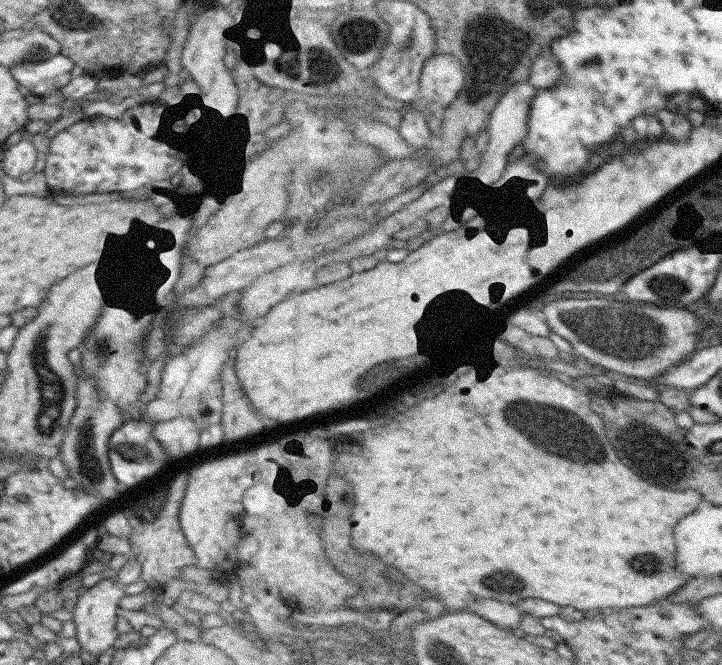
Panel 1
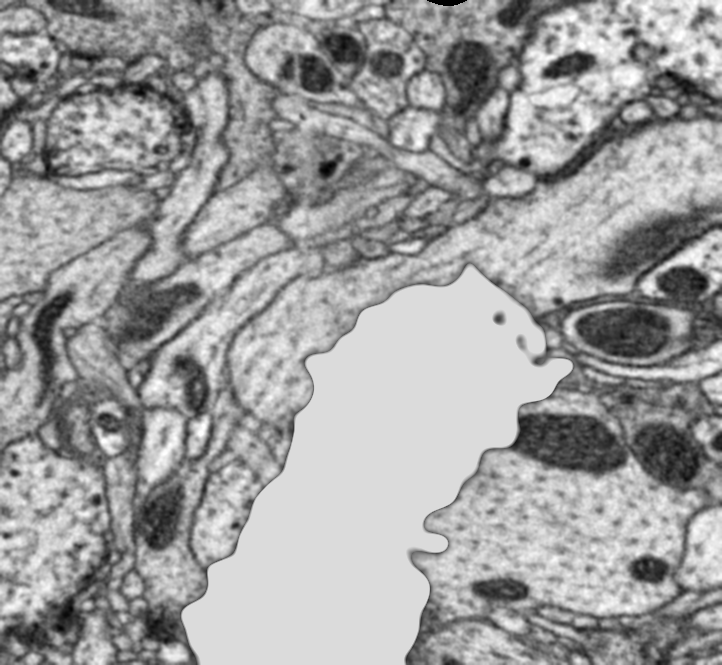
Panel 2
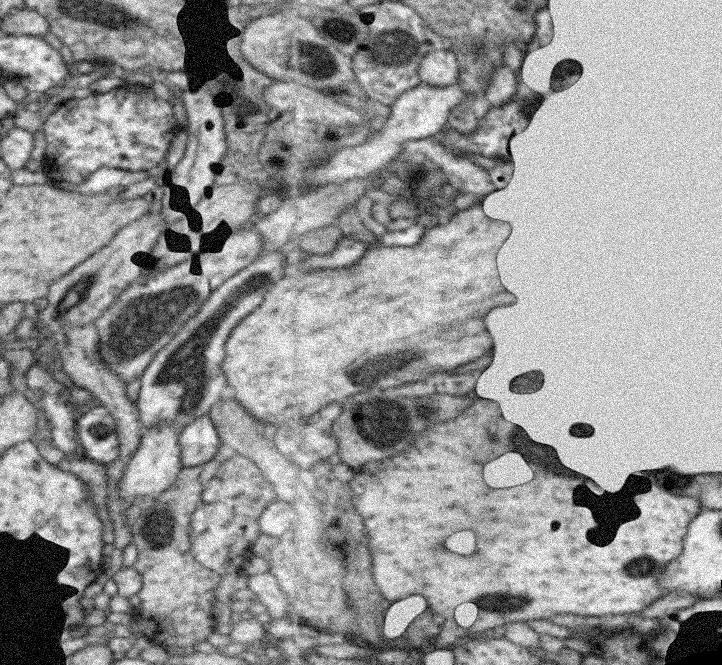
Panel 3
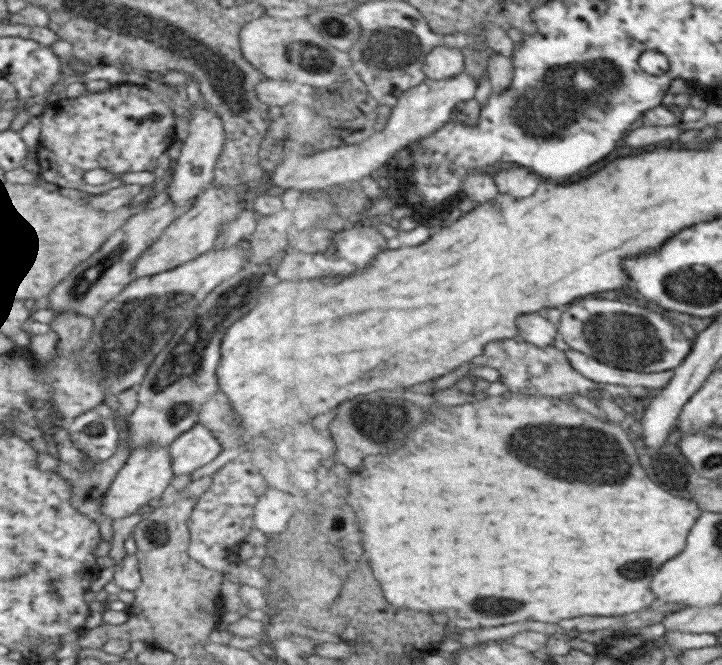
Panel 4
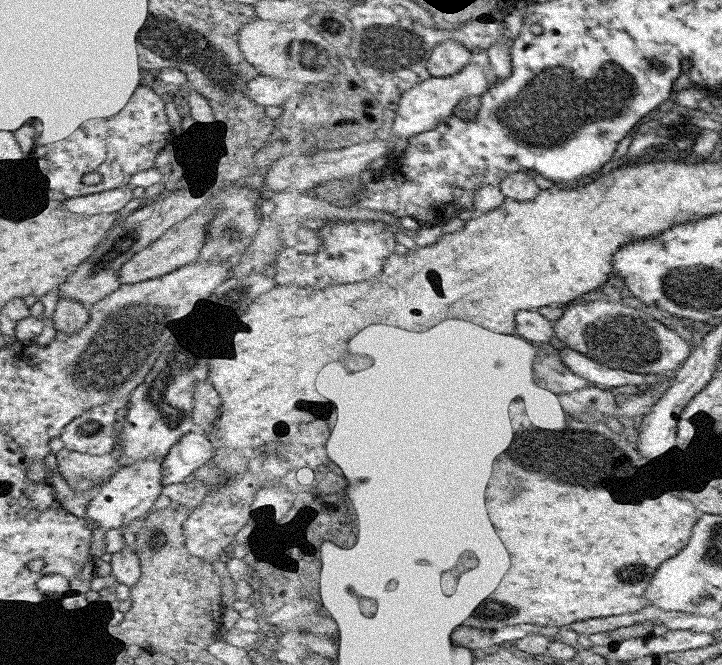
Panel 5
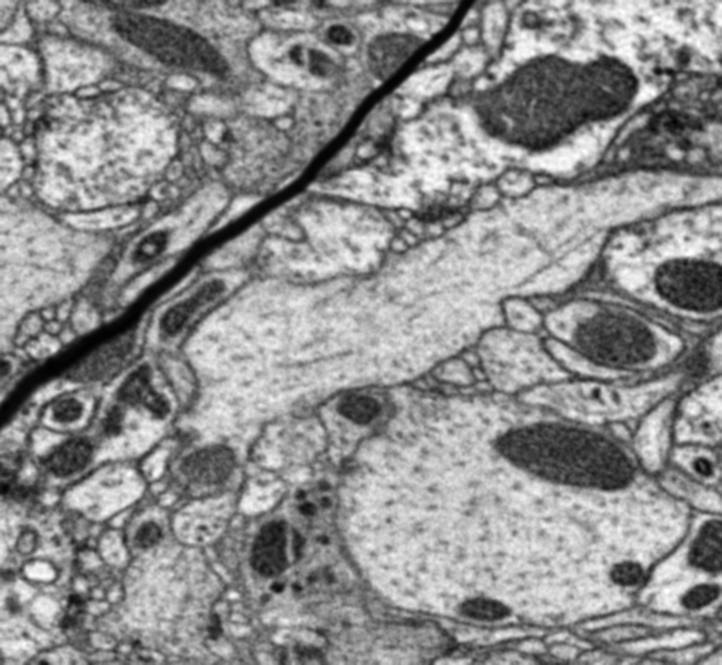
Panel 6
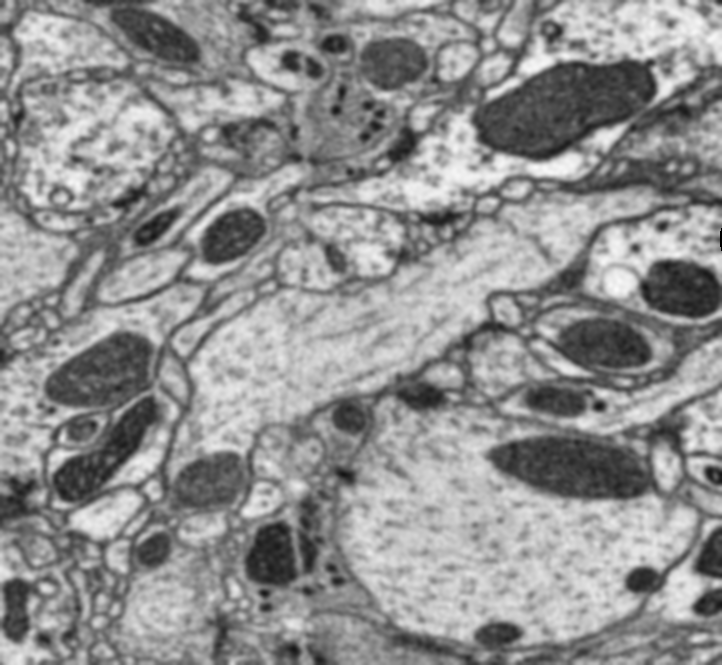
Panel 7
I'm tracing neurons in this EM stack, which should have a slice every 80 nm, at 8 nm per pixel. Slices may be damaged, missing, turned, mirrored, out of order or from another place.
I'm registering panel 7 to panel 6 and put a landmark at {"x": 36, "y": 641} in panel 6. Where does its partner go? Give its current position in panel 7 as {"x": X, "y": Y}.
{"x": 40, "y": 655}

